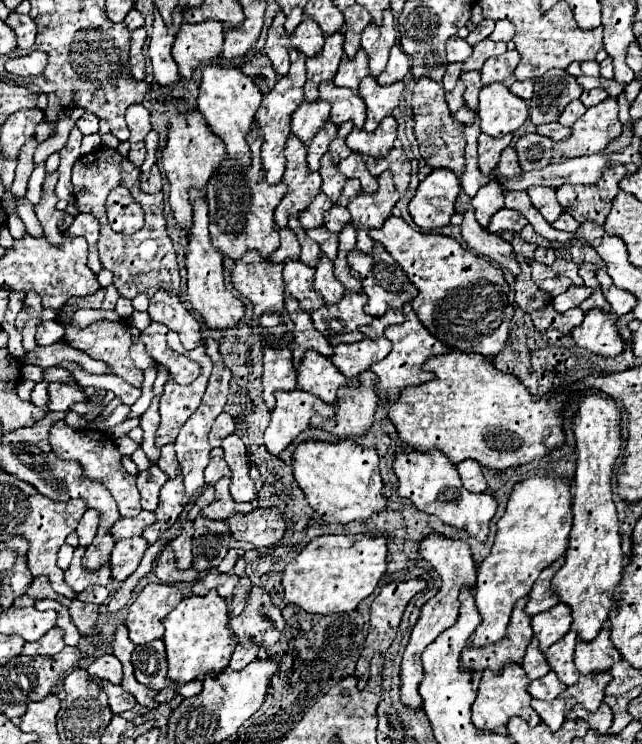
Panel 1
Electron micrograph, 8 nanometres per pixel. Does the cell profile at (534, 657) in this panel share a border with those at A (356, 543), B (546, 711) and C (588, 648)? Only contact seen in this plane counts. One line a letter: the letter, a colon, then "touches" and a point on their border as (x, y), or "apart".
A: apart
B: apart
C: apart

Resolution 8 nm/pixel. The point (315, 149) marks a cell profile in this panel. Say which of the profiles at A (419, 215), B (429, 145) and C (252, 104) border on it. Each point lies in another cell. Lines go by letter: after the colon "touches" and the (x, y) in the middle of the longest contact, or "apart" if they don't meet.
A: apart
B: apart
C: apart

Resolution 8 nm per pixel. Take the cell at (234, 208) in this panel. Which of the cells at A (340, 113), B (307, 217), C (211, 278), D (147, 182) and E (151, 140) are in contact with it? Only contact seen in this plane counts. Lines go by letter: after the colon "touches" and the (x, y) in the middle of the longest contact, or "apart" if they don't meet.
A: apart
B: apart
C: touches (208, 225)
D: apart
E: apart

